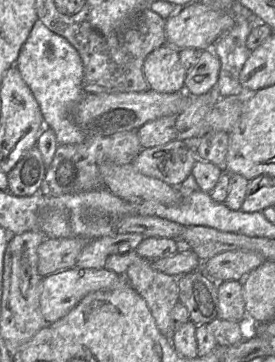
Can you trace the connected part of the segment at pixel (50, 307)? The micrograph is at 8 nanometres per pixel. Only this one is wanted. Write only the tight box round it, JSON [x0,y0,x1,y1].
[39,266,127,324]

